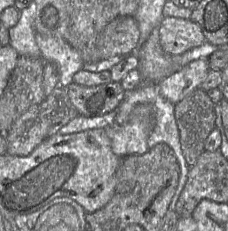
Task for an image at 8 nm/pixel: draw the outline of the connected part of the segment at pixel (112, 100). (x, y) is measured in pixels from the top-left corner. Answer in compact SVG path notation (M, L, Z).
M119 82L98 86L81 86L71 83L66 87L71 104L80 116L99 117L117 110L126 95Z

